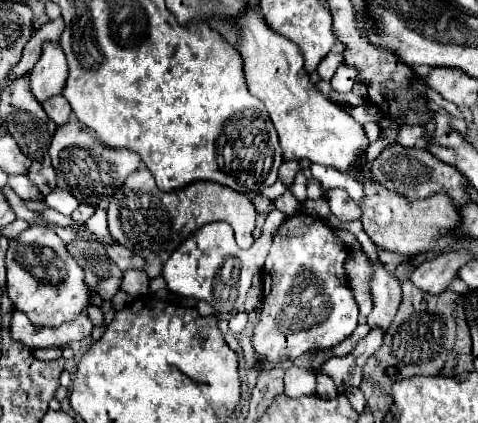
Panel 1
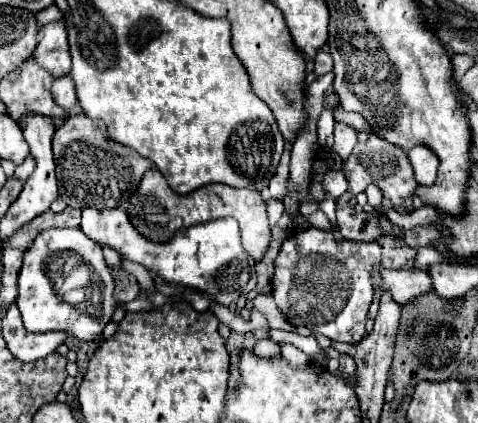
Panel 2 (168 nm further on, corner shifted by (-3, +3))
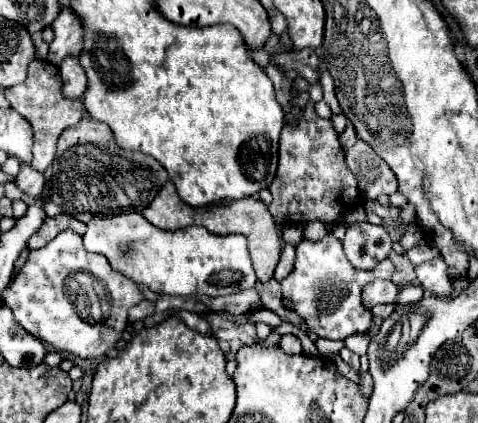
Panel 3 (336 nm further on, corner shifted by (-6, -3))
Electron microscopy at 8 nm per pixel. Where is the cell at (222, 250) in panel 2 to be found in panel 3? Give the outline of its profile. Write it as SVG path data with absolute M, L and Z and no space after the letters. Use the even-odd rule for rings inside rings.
M123 212L107 218L91 218L83 236L87 252L103 254L109 264L129 280L171 296L227 296L255 288L255 270L247 252L247 240L239 234L215 236L201 226L165 232L151 226L141 212Z

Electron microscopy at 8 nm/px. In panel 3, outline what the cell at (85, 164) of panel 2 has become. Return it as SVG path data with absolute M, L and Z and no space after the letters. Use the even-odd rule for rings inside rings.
M83 118L59 136L57 156L45 174L51 180L51 202L81 222L89 222L95 216L141 212L169 178L155 158L121 150L113 140L111 128L93 118Z

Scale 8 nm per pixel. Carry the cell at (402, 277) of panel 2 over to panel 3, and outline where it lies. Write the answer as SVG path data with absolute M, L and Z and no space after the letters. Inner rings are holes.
M373 280L363 288L363 304L373 308L375 304L397 304L401 288L391 280Z

